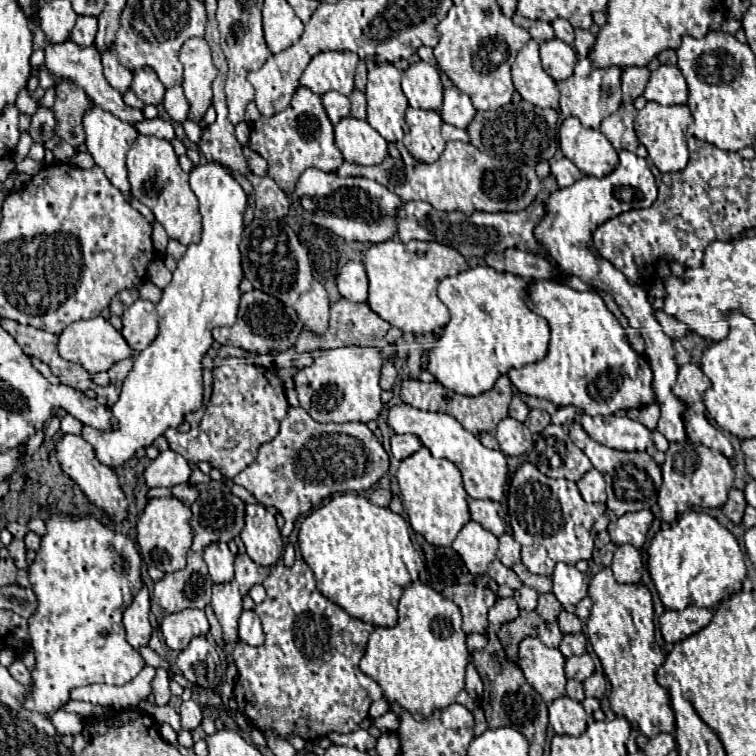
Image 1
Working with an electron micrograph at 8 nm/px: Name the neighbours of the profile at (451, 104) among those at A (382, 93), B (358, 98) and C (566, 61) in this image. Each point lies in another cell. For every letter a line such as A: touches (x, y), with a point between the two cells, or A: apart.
A: apart
B: apart
C: apart

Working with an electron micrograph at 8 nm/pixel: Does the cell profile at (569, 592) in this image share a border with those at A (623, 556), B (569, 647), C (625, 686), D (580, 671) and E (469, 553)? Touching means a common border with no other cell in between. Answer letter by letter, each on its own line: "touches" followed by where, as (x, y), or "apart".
A: apart
B: apart
C: touches (588, 585)
D: apart
E: apart

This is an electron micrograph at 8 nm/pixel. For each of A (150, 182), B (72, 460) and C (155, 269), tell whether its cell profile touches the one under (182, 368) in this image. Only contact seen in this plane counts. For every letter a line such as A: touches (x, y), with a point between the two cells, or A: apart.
A: touches (198, 210)
B: touches (95, 453)
C: touches (169, 282)

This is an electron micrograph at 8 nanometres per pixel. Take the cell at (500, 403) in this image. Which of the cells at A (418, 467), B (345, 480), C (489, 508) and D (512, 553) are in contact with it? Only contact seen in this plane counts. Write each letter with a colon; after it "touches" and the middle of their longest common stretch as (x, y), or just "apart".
A: apart
B: apart
C: apart
D: apart

